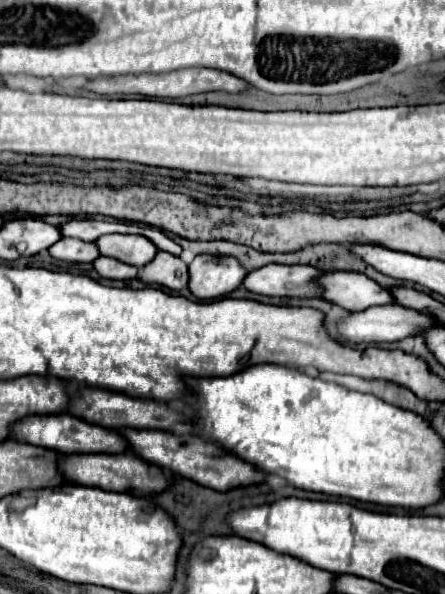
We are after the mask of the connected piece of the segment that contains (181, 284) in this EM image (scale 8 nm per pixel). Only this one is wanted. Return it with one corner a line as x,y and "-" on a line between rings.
158,251
154,261
142,267
138,279
144,283
156,283
156,285
180,291
188,287
188,265
176,255

